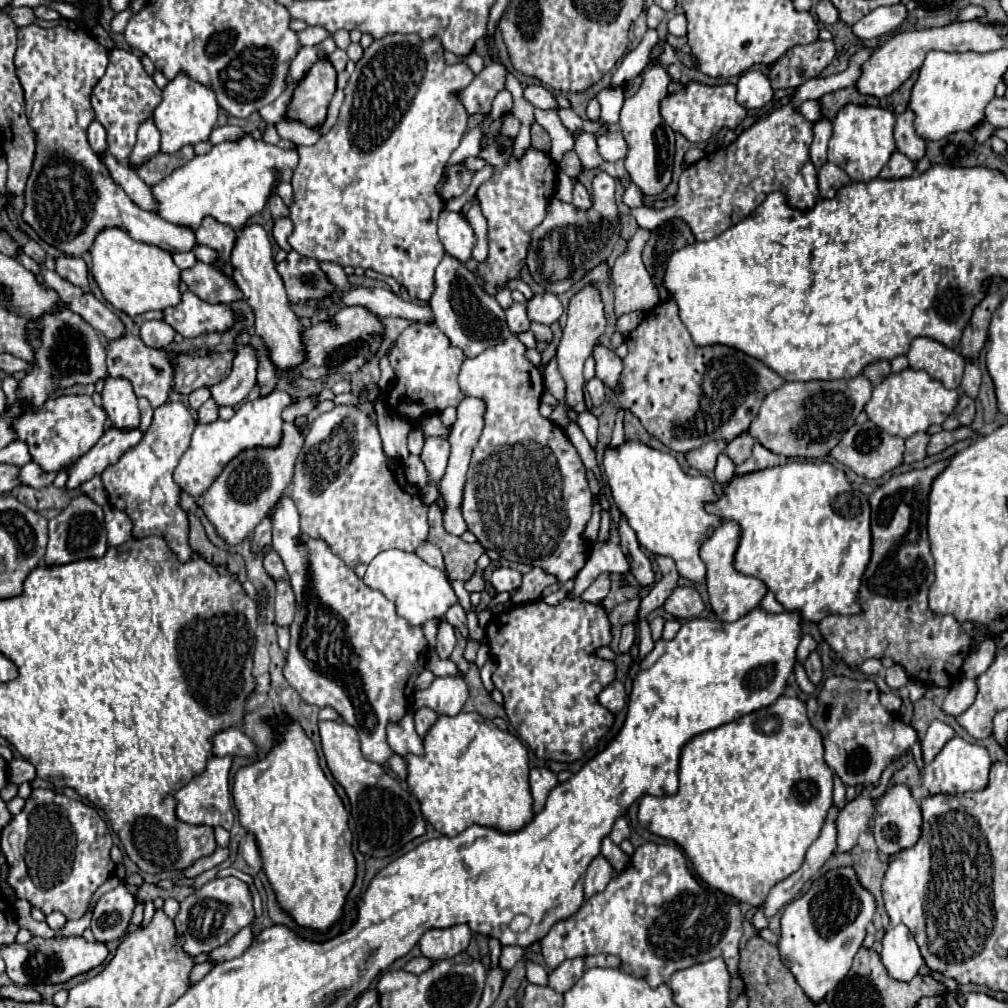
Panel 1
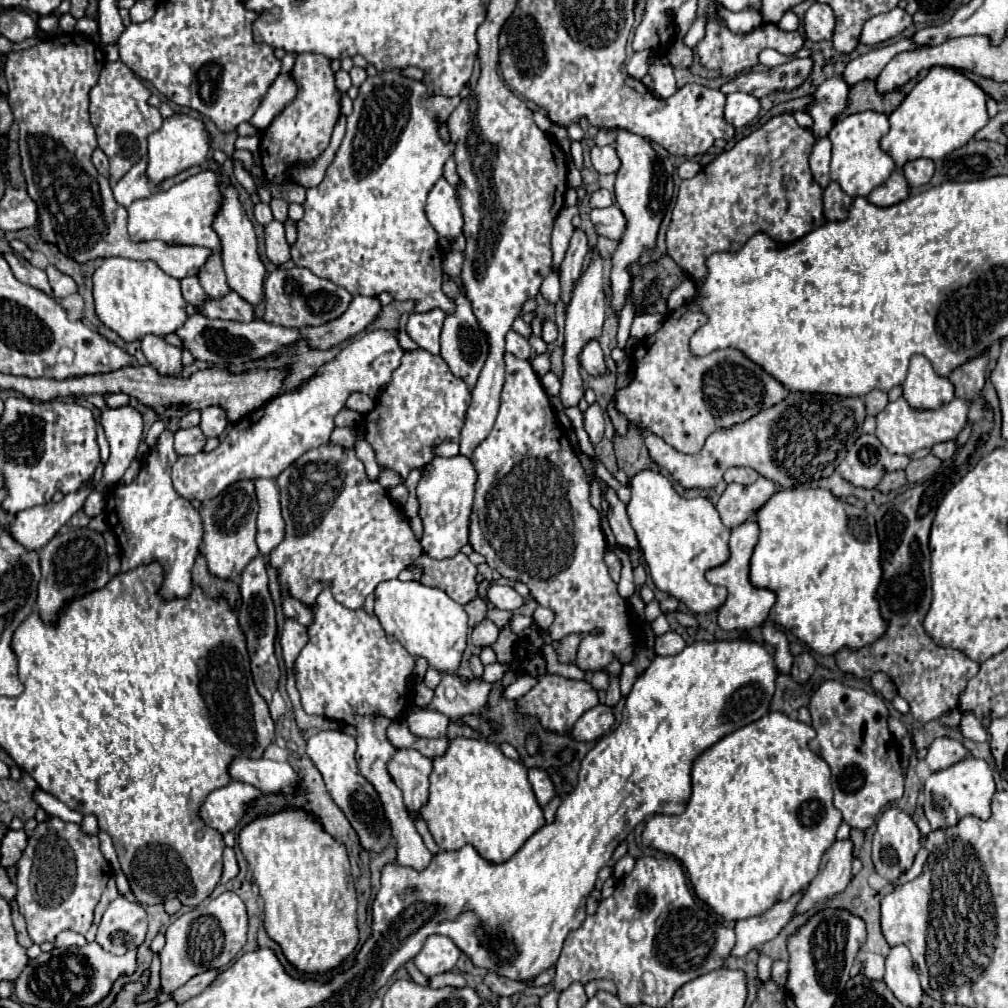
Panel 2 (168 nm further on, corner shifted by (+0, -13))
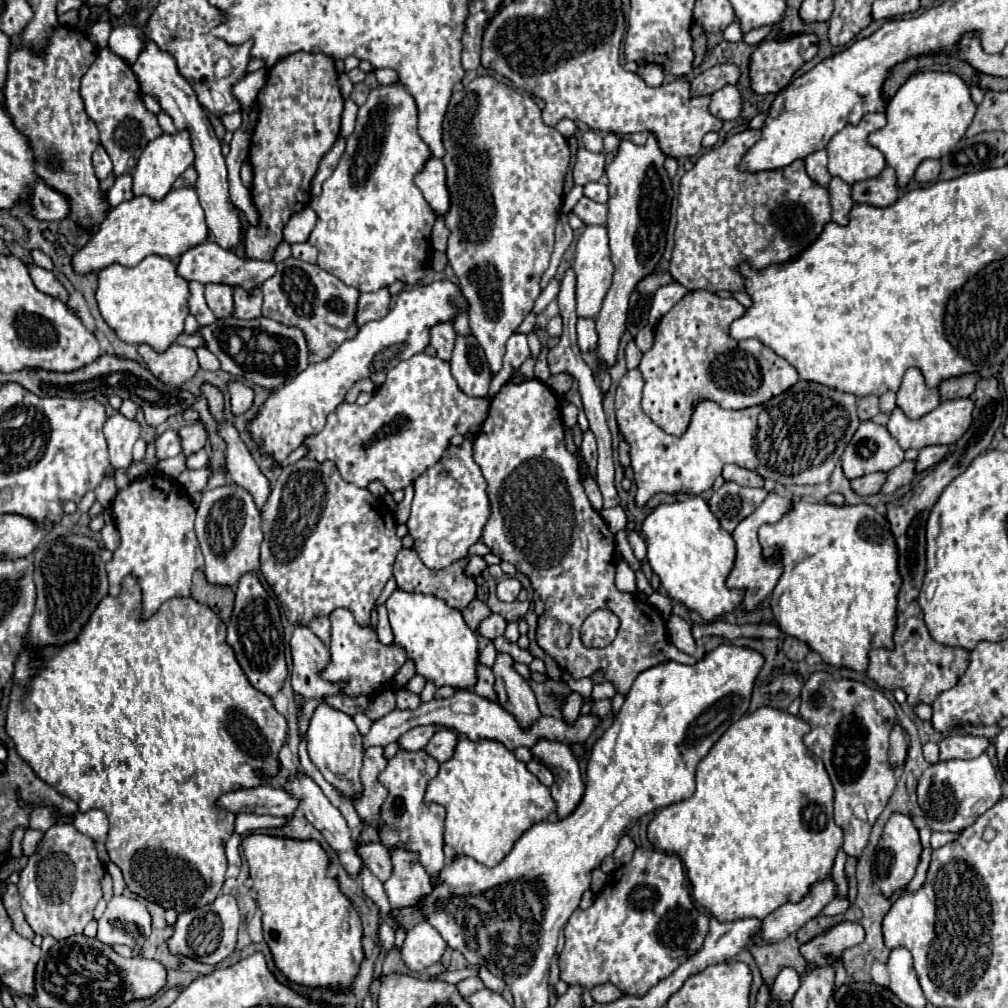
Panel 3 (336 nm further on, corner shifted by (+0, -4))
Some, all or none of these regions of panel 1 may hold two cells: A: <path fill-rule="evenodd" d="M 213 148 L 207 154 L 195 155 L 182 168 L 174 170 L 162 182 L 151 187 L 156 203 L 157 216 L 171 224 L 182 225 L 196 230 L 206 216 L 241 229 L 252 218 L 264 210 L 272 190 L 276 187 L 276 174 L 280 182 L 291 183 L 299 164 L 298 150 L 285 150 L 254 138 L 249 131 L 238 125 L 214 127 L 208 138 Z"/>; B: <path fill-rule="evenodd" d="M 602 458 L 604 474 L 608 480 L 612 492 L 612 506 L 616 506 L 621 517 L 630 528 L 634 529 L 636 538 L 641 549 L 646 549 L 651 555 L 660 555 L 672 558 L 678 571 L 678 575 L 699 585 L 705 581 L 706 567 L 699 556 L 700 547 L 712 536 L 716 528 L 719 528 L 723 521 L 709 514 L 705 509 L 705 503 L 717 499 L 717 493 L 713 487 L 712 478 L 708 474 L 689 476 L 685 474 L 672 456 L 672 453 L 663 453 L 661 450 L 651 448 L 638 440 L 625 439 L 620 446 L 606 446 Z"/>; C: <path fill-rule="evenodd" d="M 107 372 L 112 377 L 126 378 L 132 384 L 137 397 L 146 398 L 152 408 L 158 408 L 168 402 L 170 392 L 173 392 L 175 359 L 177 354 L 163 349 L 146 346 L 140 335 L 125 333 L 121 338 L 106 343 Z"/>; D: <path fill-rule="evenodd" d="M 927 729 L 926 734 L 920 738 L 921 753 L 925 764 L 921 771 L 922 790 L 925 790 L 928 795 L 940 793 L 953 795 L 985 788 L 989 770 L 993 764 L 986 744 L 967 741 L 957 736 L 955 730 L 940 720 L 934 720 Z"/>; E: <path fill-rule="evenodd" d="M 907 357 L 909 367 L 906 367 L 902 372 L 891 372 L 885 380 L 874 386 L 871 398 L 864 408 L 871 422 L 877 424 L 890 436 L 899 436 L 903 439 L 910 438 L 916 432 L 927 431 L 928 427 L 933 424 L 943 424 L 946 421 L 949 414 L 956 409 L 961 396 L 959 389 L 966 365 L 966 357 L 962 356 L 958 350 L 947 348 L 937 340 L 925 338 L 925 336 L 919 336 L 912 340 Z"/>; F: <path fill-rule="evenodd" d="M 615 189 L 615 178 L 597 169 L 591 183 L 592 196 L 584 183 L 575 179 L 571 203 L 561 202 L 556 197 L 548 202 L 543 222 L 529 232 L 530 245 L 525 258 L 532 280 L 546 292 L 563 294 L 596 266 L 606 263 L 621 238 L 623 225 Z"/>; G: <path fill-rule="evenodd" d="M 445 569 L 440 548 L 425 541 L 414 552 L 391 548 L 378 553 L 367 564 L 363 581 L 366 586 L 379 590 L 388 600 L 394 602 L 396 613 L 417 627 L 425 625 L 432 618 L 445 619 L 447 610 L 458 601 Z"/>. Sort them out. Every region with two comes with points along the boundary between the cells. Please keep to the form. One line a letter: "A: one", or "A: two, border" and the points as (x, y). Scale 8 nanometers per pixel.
A: two, border (245, 132), (235, 139), (226, 139), (213, 145)
B: one
C: one
D: two, border (956, 735), (939, 750), (925, 764)
E: two, border (909, 367), (923, 369), (947, 388), (958, 389)
F: two, border (592, 196), (589, 206), (585, 209), (581, 209), (571, 203)
G: two, border (415, 553), (431, 565), (446, 575)

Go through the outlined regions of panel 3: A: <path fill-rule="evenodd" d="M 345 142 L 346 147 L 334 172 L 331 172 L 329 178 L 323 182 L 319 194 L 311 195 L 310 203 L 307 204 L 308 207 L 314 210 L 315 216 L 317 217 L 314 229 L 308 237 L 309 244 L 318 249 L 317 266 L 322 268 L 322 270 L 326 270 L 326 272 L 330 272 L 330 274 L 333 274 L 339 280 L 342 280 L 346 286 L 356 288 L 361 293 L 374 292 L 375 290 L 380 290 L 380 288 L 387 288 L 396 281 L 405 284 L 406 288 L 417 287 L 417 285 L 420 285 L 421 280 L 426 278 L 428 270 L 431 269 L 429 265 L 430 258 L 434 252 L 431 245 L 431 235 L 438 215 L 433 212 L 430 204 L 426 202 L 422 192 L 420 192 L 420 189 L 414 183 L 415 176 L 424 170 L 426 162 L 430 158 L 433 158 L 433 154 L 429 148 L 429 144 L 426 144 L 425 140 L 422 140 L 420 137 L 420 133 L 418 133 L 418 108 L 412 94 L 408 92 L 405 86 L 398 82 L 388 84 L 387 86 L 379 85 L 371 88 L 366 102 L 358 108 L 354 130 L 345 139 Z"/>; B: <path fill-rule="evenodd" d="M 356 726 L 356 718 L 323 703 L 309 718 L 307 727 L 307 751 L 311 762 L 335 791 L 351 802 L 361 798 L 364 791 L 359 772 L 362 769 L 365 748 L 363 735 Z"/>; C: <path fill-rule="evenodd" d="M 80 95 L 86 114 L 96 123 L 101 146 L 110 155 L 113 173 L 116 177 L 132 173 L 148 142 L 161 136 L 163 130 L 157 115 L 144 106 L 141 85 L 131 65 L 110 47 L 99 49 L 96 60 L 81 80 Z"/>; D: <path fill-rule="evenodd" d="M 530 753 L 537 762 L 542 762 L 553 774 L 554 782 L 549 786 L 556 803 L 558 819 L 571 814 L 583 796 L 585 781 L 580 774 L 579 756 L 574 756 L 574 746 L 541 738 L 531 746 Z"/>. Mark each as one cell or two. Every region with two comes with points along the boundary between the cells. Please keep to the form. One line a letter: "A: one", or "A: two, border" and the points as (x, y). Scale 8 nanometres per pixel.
A: one
B: one
C: one
D: one

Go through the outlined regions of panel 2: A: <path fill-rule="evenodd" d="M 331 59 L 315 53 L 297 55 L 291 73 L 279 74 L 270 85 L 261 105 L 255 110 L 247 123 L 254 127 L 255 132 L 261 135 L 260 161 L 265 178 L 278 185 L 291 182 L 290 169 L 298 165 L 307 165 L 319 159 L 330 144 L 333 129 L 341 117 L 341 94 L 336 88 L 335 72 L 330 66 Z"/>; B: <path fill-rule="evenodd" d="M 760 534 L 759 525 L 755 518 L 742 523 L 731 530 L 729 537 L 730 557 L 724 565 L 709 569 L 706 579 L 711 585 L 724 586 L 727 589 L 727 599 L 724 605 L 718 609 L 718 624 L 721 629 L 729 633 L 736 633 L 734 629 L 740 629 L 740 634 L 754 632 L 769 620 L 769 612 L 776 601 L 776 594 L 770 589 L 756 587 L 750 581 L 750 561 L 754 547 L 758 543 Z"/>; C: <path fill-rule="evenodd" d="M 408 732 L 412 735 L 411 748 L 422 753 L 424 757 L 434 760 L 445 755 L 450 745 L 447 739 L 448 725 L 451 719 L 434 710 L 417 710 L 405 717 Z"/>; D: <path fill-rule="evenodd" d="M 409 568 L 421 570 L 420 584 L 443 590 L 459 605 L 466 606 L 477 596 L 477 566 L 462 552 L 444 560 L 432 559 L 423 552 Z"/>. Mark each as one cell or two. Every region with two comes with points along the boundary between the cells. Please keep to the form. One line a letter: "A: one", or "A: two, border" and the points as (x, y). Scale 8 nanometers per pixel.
A: two, border (291, 73), (291, 77), (297, 87), (292, 100), (260, 134)
B: one
C: two, border (412, 737), (429, 738), (446, 737)
D: one

